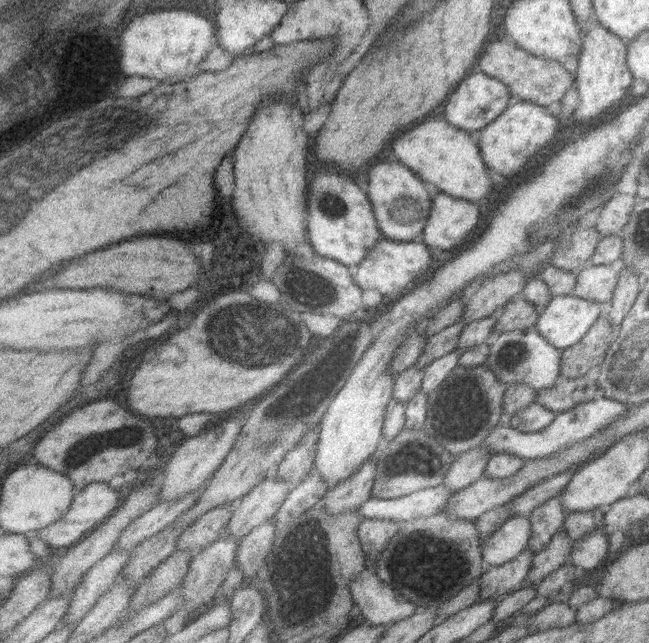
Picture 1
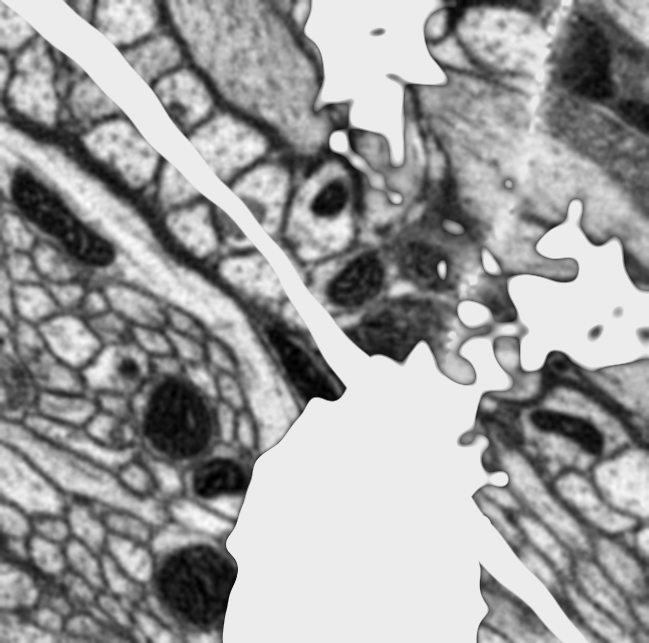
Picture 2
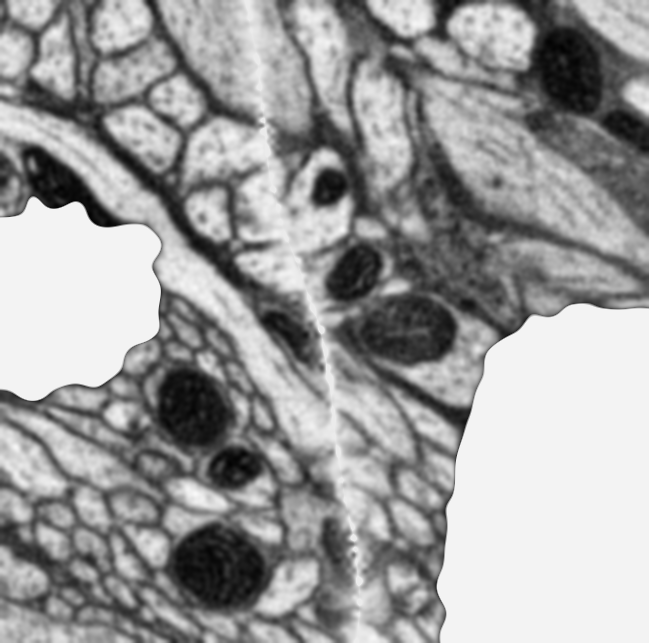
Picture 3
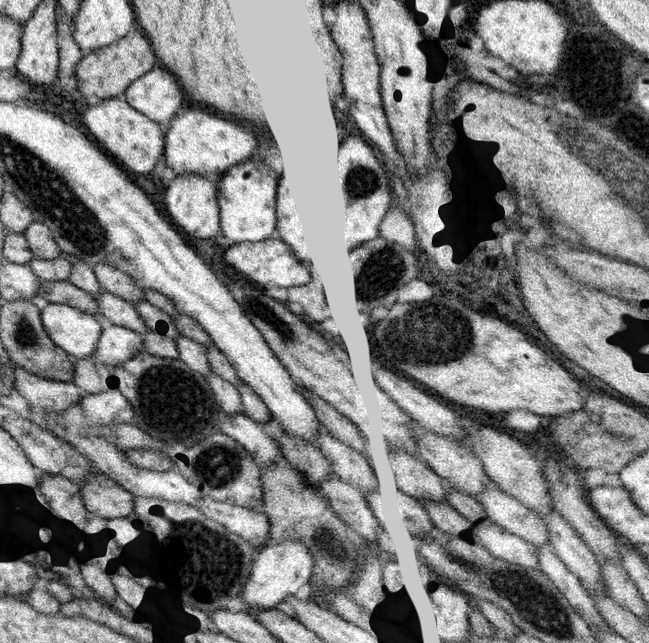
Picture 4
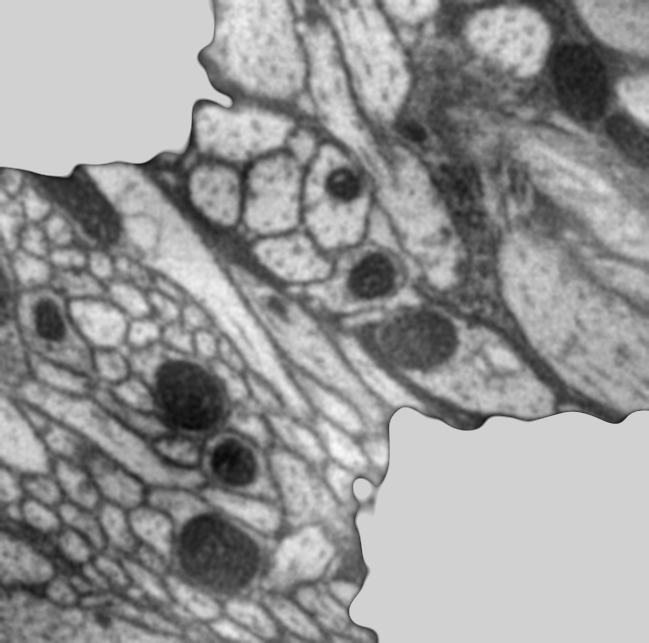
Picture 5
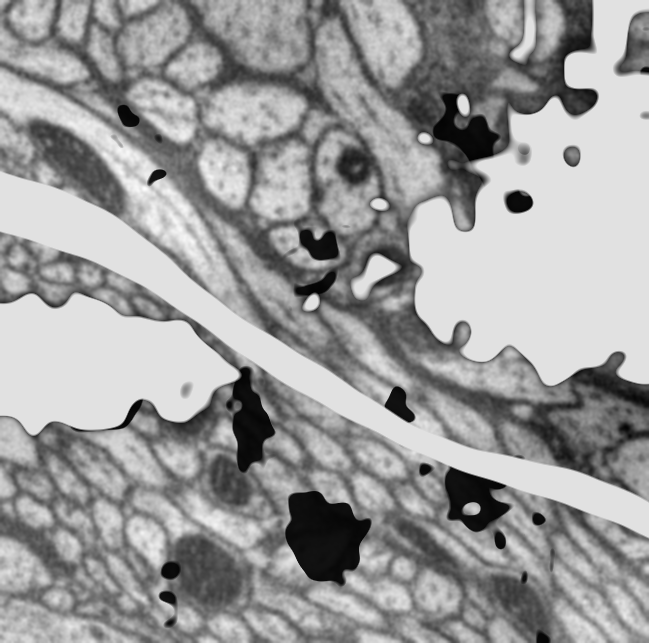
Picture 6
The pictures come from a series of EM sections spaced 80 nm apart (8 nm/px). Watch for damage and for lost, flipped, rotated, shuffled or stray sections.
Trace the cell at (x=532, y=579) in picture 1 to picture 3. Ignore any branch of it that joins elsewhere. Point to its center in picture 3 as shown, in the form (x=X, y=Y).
(x=90, y=545)

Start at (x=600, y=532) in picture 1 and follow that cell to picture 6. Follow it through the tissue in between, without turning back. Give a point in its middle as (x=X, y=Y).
(x=34, y=515)

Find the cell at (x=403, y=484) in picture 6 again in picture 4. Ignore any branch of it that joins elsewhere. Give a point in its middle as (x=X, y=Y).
(x=444, y=517)

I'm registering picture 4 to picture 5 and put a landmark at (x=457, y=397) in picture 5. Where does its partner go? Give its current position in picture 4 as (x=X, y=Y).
(x=475, y=392)

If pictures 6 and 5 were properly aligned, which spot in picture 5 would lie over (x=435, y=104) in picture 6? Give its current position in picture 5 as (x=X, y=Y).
(x=425, y=124)

